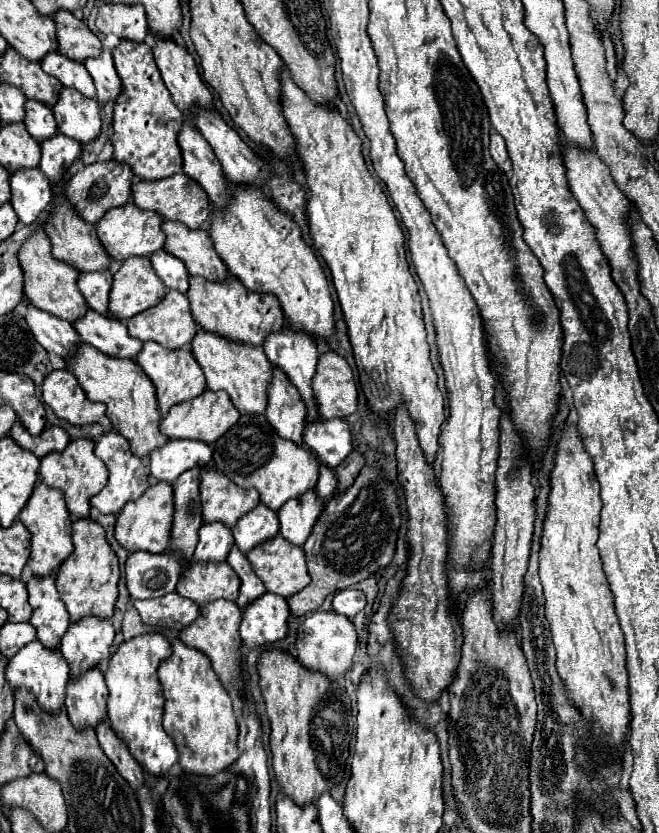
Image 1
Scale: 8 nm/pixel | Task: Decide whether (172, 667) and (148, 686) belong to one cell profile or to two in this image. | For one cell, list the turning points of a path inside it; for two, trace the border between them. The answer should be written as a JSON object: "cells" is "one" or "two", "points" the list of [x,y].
{"cells":"two","points":[[167,639],[170,642],[172,654],[160,663],[157,674],[163,689],[162,701],[165,704],[163,726],[166,733],[175,741],[179,760]]}

